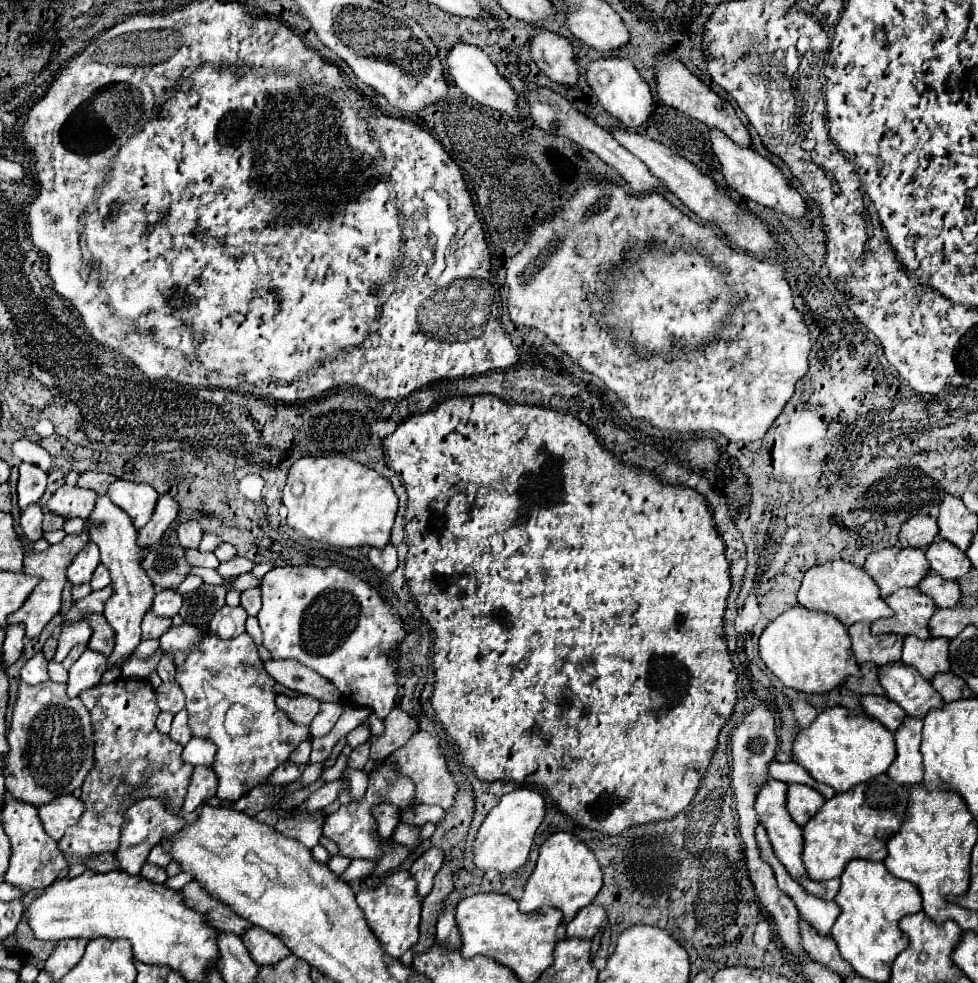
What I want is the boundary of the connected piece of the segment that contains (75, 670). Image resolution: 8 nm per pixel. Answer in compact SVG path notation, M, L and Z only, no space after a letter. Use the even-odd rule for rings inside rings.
M85 649L83 655L69 669L67 695L77 697L83 689L91 689L99 683L101 675L107 671L107 657L103 653Z

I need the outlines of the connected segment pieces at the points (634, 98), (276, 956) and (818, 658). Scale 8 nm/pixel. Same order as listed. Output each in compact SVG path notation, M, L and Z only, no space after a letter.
M607 57L607 59L595 59L587 67L587 83L591 85L593 93L597 95L599 103L605 107L607 113L611 113L615 119L619 119L627 129L641 127L649 121L653 113L653 95L649 85L643 81L643 77L637 73L633 63L629 59L619 57Z
M251 927L241 939L243 945L249 949L253 961L259 965L275 965L291 955L291 951L281 943L281 939L277 939L277 935L261 927Z
M793 607L767 625L767 629L763 631L763 635L759 639L759 655L765 661L765 665L769 667L769 671L773 675L777 675L785 687L803 691L803 693L829 693L831 689L845 683L849 677L861 675L859 663L855 661L855 655L851 651L851 639L849 639L847 627L843 623L839 623L833 615L809 611L805 607Z

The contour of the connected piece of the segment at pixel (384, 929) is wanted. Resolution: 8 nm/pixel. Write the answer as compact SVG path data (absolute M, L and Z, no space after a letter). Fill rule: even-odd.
M399 870L384 877L383 883L375 889L361 889L357 893L357 905L363 911L367 925L371 927L371 931L391 957L399 959L405 951L409 951L417 943L421 903L417 899L415 881L408 871Z

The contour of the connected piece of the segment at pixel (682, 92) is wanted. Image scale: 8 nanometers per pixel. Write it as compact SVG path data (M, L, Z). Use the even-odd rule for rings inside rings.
M667 55L659 57L657 67L655 67L655 75L657 75L657 91L661 95L661 101L665 105L671 105L675 109L679 109L685 115L695 117L697 121L705 123L709 129L719 129L723 131L729 139L733 139L733 143L743 145L743 147L751 147L751 135L747 131L747 127L739 121L739 117L735 115L735 109L731 107L729 101L725 101L723 97L719 97L717 93L713 93L705 83L701 83L685 65L681 65L677 59L669 59Z

